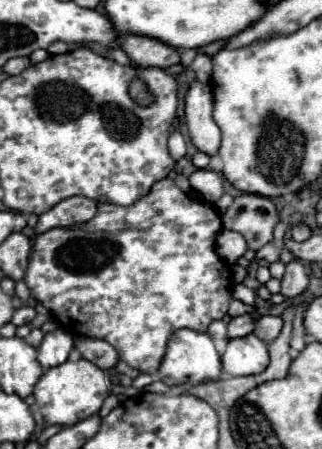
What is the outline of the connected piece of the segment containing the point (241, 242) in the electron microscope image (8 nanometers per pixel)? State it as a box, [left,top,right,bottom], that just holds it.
[216,229,248,265]

